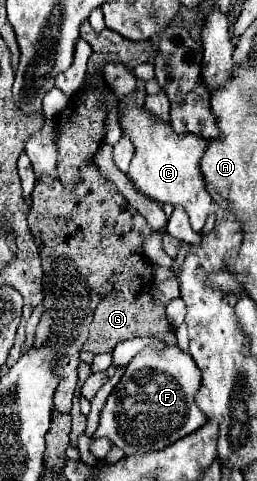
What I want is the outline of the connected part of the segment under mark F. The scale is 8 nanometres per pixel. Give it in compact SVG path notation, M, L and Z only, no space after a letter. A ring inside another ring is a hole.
M165 344L163 350L145 348L125 366L119 384L107 398L99 418L99 428L93 436L109 438L125 452L125 456L163 450L207 422L195 404L199 376L201 372L193 358L179 350L177 344Z

